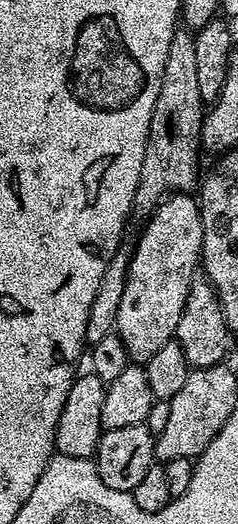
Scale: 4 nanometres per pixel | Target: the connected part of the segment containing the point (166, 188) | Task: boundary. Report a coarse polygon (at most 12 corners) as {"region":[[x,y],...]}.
{"region":[[171,36],[133,197],[148,219],[198,185],[195,40]]}

